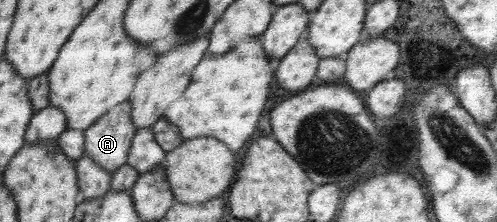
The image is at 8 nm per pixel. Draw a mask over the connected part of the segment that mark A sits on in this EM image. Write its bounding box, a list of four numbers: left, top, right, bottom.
[84,100,135,173]

